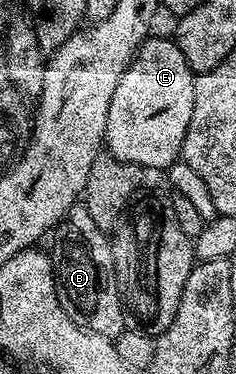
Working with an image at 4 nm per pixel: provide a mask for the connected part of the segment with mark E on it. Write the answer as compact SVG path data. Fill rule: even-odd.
M173 38L145 39L112 94L105 150L120 161L136 163L143 169L168 169L179 162L188 121L192 121L195 78Z

